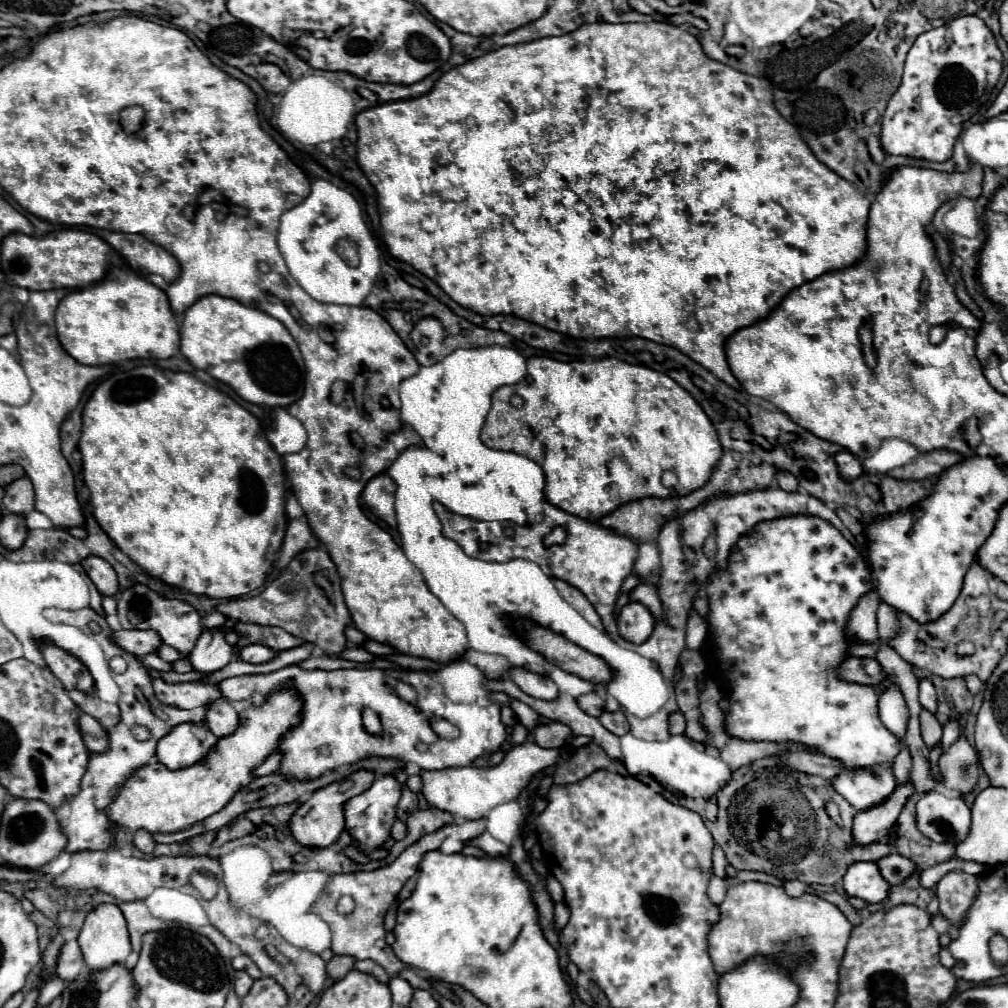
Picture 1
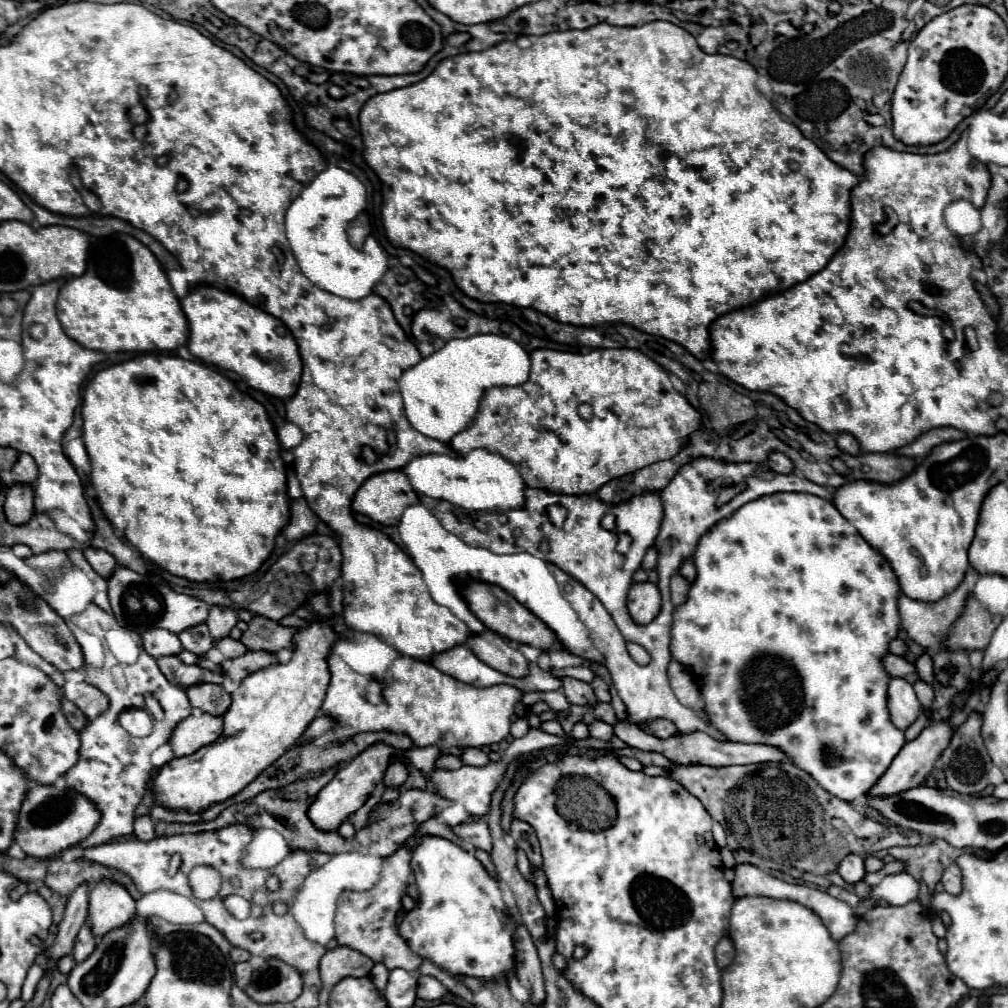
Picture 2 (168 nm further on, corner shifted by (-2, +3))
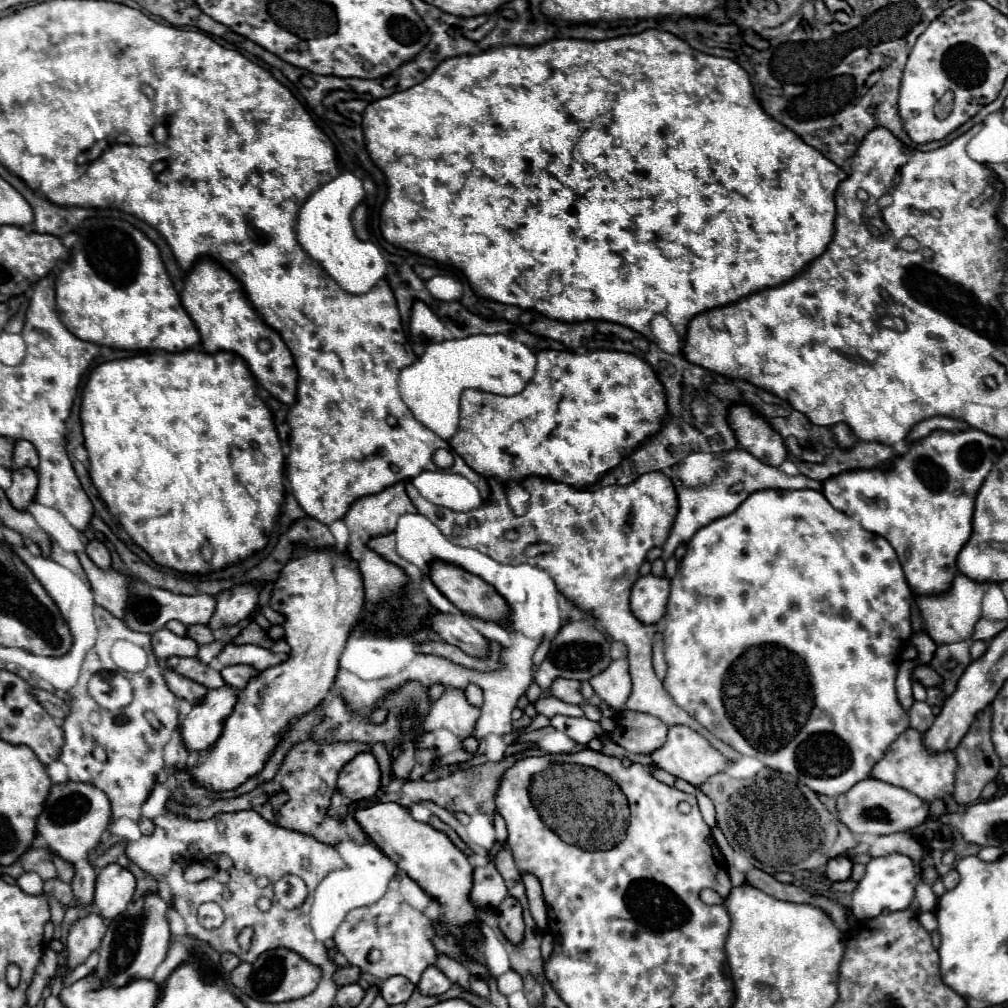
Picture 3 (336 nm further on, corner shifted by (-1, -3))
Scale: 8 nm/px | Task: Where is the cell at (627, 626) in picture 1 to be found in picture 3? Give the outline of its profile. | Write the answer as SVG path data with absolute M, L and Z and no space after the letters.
M648 573L640 577L634 583L630 597L630 609L634 617L648 625L658 623L666 613L668 591L670 591L670 581L664 575L658 577Z

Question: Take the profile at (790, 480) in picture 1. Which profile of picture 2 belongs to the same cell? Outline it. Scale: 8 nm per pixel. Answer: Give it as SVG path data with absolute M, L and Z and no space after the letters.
M771 453L767 465L769 469L775 469L775 473L793 473L793 463L783 453Z

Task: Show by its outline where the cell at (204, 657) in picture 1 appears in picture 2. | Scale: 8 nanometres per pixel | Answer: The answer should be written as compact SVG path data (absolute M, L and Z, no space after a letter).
M213 607L207 619L207 627L211 631L213 641L219 641L229 635L229 631L237 625L237 613L227 607Z

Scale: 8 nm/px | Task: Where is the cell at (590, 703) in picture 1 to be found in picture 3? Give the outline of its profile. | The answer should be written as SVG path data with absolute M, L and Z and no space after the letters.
M554 679L550 693L554 697L558 697L564 703L572 703L572 705L580 705L584 701L582 693L580 693L580 683L572 681L572 679Z

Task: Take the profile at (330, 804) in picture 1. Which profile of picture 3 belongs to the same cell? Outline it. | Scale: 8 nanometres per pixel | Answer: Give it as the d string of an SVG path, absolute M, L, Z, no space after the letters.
M358 753L338 777L338 789L352 801L372 797L380 789L380 767L372 753Z

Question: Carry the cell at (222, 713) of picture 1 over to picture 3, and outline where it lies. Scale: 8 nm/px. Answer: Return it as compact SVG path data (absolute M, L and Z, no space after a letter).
M166 667L166 671L164 671L164 679L166 679L170 691L172 691L176 697L182 697L182 699L186 699L186 701L190 701L190 703L198 703L198 701L206 695L206 687L194 683L192 679L186 679L186 677L178 675L176 671L170 671L168 667Z

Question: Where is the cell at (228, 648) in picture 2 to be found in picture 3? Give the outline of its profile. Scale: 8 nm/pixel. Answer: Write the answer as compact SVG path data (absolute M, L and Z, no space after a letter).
M188 625L186 627L188 635L198 643L198 645L206 645L206 643L212 643L214 641L214 635L212 631L206 627L206 625Z

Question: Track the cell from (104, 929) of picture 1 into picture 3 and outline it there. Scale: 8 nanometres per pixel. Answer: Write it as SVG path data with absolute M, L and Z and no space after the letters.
M116 863L102 867L102 871L96 877L96 895L94 895L96 911L106 919L114 919L132 901L134 887L136 887L134 875L128 869Z

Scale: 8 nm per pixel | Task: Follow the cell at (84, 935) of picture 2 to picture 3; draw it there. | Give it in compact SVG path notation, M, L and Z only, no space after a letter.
M90 913L82 919L76 919L70 925L66 941L66 963L62 969L58 969L58 975L54 975L49 982L52 995L57 996L62 990L64 973L82 965L88 959L88 955L100 947L104 933L106 933L106 923L98 913Z

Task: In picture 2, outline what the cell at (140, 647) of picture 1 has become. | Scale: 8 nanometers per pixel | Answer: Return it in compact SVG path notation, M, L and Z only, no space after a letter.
M149 629L147 633L141 633L141 643L145 653L149 653L155 659L177 655L179 651L183 651L179 637L167 629Z

